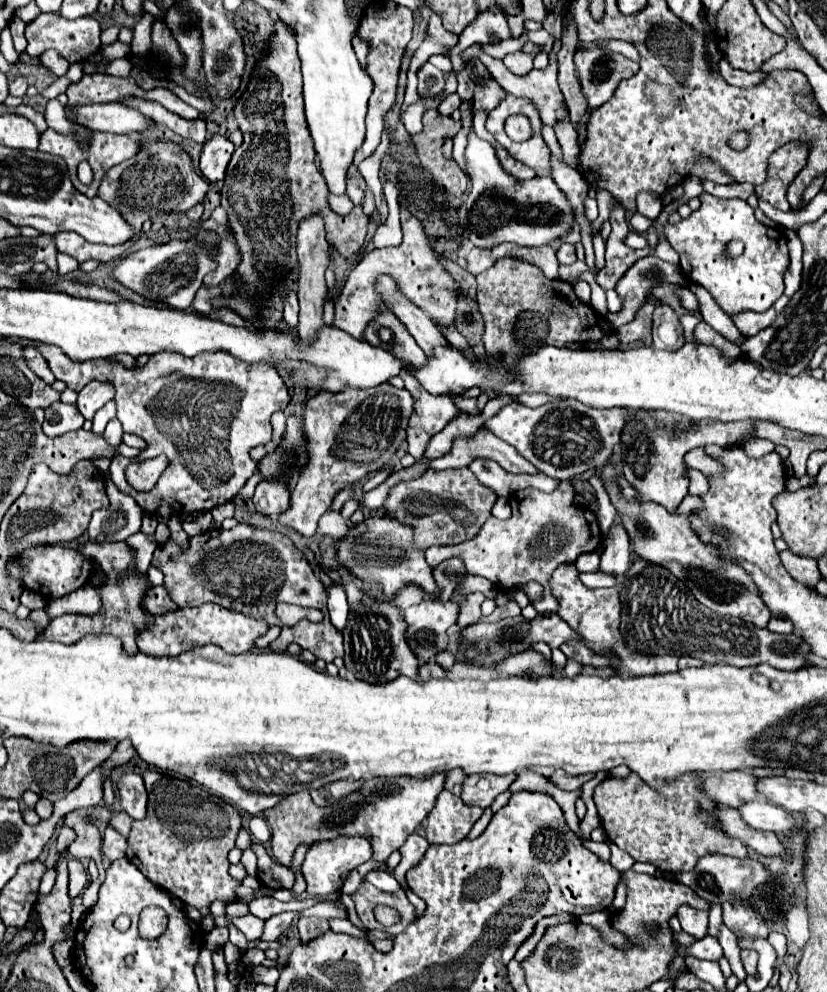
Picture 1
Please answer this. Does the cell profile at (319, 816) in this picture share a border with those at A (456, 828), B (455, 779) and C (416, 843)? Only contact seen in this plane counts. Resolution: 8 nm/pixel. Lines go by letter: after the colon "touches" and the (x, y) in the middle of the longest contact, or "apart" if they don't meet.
A: touches (434, 805)
B: touches (443, 782)
C: touches (405, 840)

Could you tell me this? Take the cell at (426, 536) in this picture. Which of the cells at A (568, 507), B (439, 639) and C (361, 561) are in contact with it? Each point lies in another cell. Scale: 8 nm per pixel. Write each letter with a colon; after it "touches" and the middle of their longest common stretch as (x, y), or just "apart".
A: touches (464, 541)
B: apart
C: touches (408, 528)

